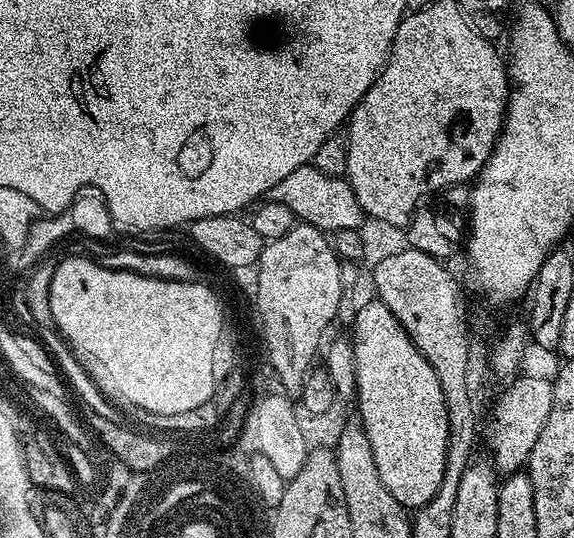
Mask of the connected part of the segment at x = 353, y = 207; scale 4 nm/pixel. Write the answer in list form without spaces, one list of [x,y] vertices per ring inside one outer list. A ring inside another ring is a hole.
[[[313,163],[296,167],[292,175],[280,179],[280,183],[270,189],[268,197],[276,203],[284,203],[284,207],[292,207],[299,222],[316,227],[327,235],[341,229],[359,230],[364,222],[360,199],[356,199],[350,182],[345,177],[324,175],[324,171],[317,169]]]

